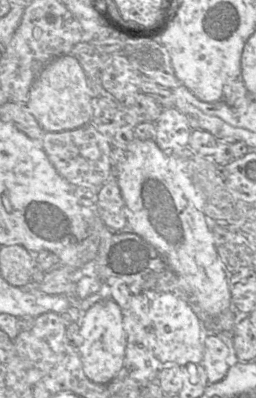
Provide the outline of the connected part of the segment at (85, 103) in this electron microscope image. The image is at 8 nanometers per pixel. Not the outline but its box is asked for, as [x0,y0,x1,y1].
[25,54,92,132]

